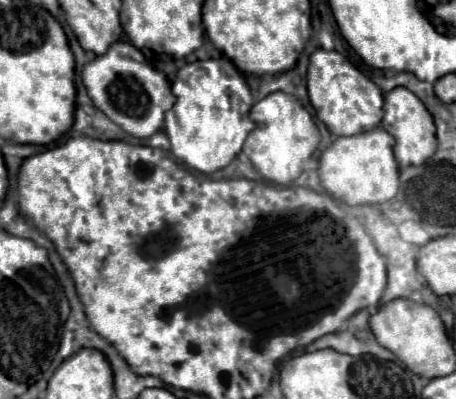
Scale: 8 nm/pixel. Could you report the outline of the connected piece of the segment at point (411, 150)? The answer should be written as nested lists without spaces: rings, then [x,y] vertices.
[[[395,87],[393,91],[385,93],[383,97],[383,121],[381,127],[395,137],[395,159],[399,163],[399,167],[407,167],[407,165],[423,165],[423,161],[427,161],[427,157],[431,157],[431,153],[435,153],[437,147],[437,139],[435,139],[435,123],[431,113],[425,109],[425,105],[405,87]]]

